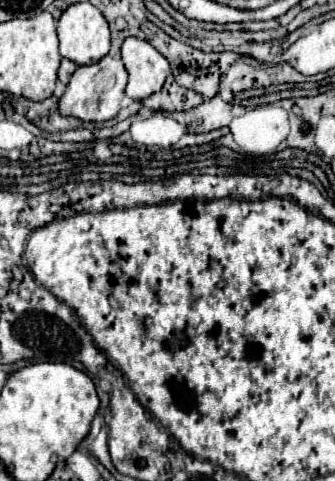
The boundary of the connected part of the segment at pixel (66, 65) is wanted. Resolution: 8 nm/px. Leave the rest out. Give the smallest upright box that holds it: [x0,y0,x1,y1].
[59,58,77,84]

